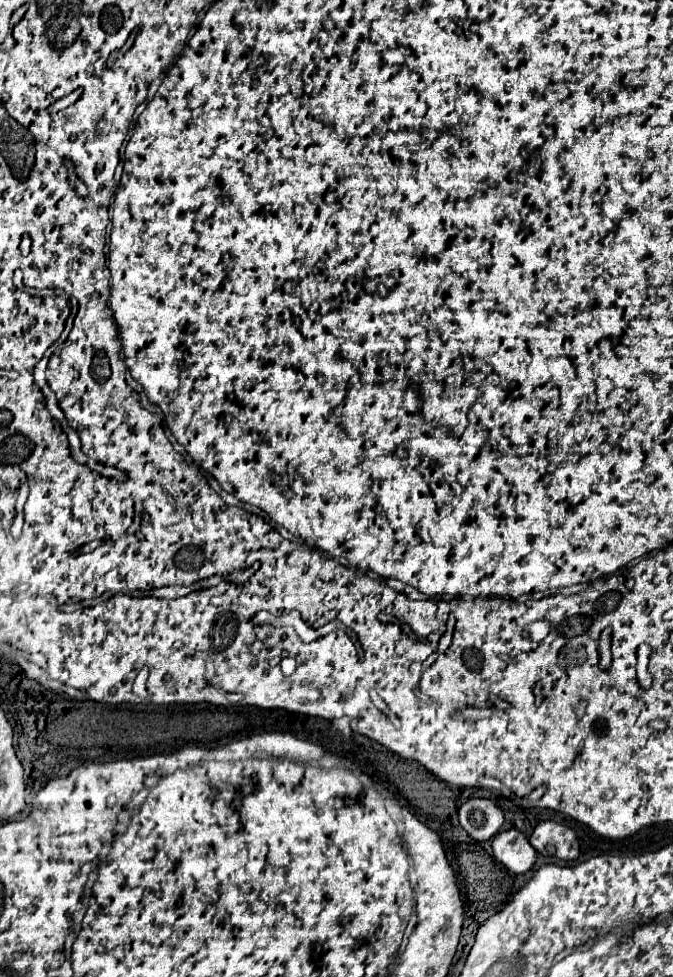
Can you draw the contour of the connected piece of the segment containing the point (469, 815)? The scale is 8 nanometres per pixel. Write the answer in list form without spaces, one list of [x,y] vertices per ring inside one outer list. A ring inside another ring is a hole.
[[[470,798],[458,810],[460,826],[478,842],[490,840],[504,824],[502,810],[488,798]]]

